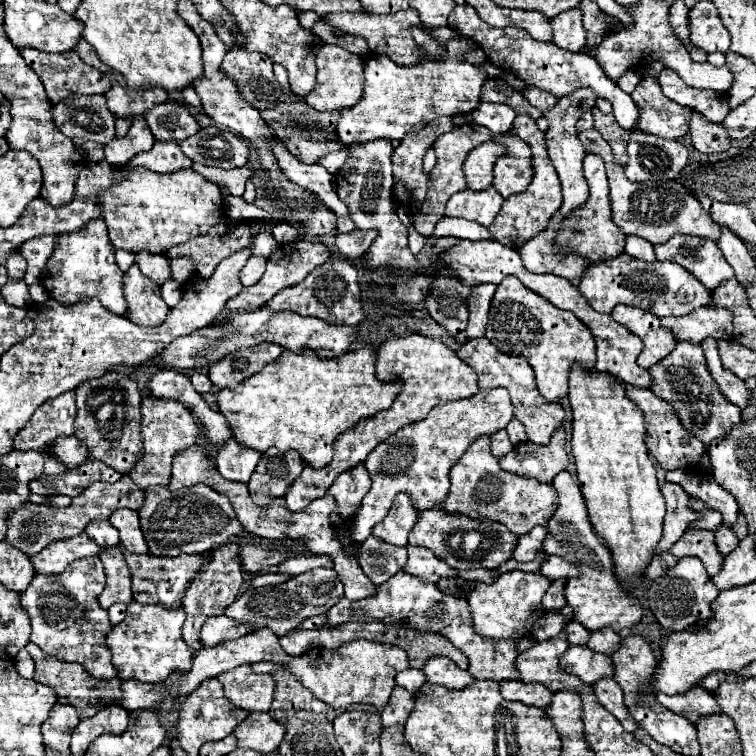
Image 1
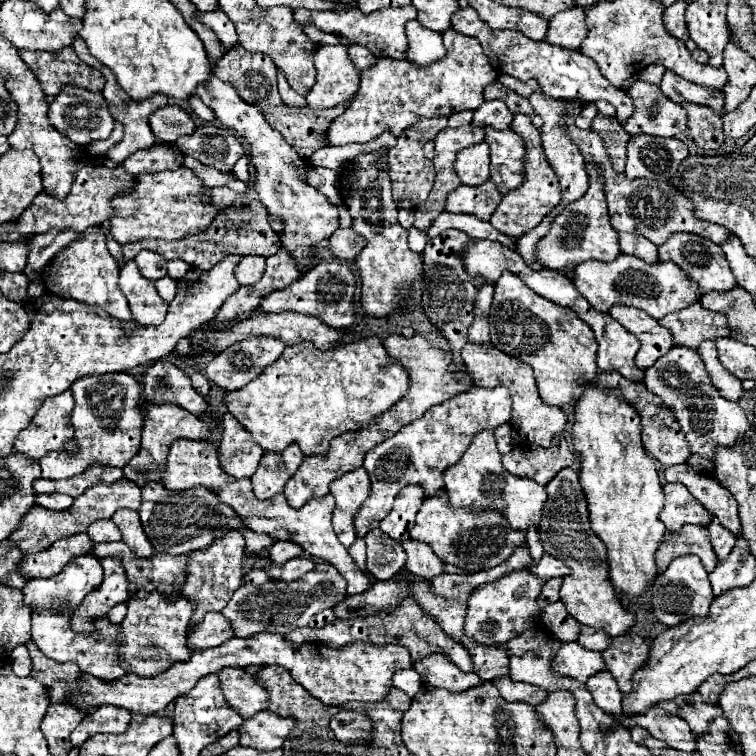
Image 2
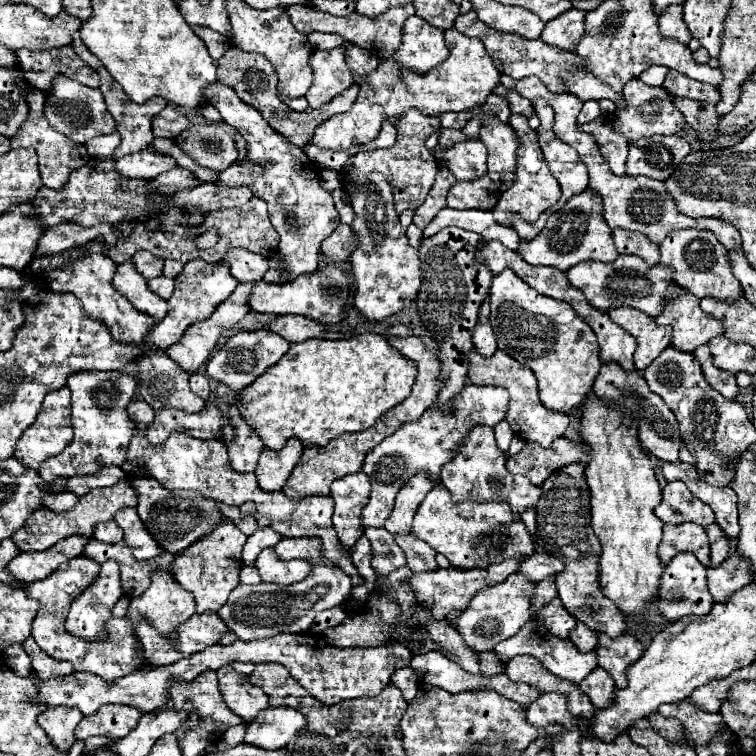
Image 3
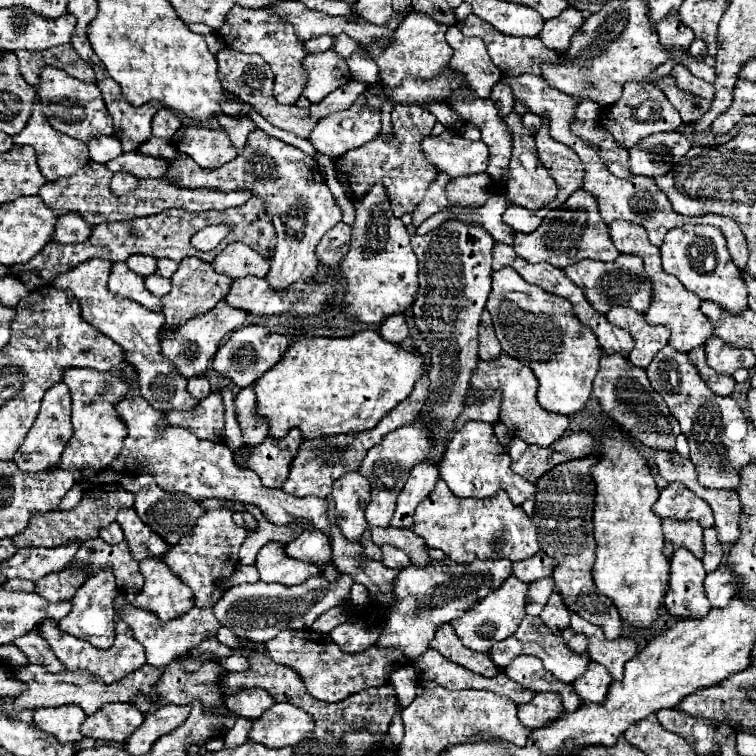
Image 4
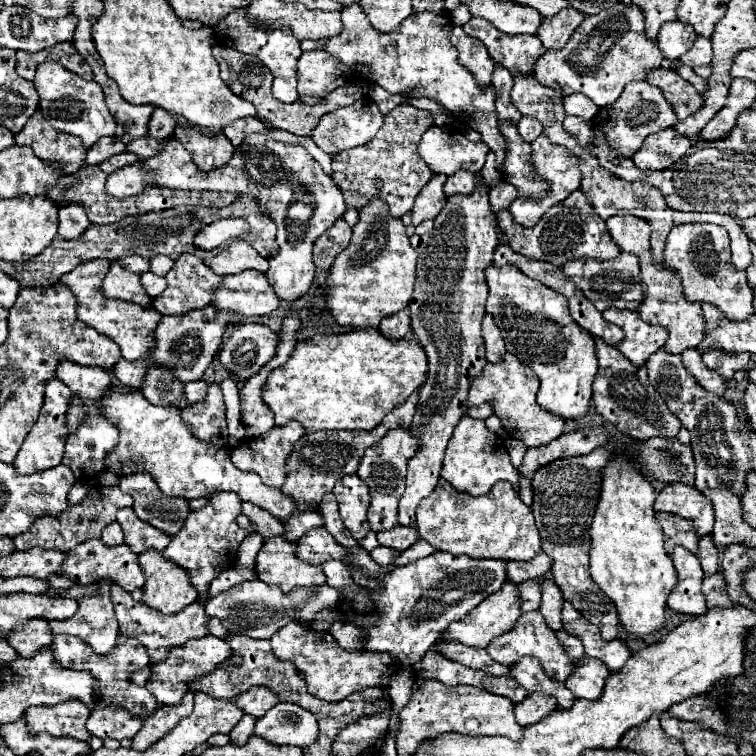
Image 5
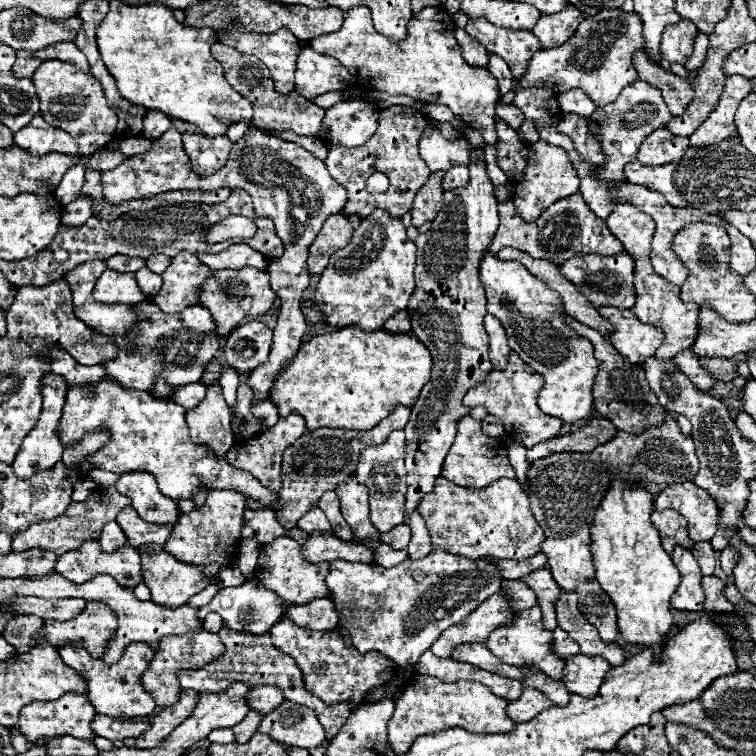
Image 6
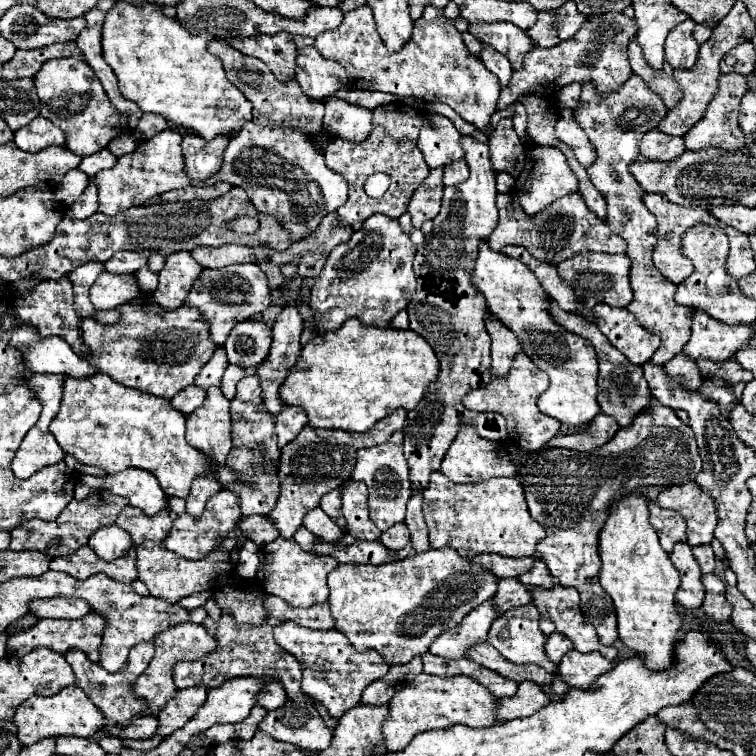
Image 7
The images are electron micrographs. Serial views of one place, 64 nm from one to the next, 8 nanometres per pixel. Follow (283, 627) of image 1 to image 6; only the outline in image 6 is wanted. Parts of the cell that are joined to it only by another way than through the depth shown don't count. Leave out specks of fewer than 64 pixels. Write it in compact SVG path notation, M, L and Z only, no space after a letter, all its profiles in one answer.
M246 580L242 586L236 586L236 588L224 588L220 590L212 602L208 606L204 606L208 612L216 612L220 614L220 618L224 620L224 626L232 628L232 630L242 630L242 632L252 632L252 634L266 634L270 632L270 628L274 624L278 624L282 618L284 618L284 612L288 606L294 606L294 604L288 604L288 600L280 600L280 596L274 596L272 590L264 588L262 584L258 584L256 580Z

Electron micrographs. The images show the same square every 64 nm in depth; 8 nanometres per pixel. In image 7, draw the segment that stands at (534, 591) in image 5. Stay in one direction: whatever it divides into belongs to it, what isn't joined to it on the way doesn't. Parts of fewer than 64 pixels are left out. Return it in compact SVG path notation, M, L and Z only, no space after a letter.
M500 578L498 580L498 592L492 600L502 612L506 612L510 608L530 604L532 596L528 596L528 588L518 578Z

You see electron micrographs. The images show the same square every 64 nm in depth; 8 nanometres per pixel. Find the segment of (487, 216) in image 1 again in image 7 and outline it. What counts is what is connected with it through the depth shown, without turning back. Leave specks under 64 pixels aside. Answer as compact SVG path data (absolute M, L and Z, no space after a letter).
M458 160L458 162L452 162L450 166L444 168L444 186L456 186L464 180L468 180L468 166L464 160Z

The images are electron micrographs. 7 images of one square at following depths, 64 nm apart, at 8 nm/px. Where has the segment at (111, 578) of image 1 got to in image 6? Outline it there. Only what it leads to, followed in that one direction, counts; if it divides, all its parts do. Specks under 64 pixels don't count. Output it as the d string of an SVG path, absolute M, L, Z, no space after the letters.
M88 602L84 612L72 620L46 620L44 636L38 640L52 646L62 646L66 642L82 644L92 658L100 658L116 632L116 614L106 608L106 604Z

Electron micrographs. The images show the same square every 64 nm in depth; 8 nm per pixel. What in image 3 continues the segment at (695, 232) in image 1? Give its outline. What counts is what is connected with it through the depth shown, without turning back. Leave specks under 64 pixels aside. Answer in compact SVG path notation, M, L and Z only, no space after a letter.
M502 74L500 76L500 84L504 84L508 90L518 92L524 98L534 100L536 96L542 96L542 98L546 98L550 102L550 106L556 112L554 132L556 132L556 136L562 142L566 142L566 144L570 144L572 148L578 150L578 154L580 154L580 158L586 164L588 174L590 174L590 186L588 188L596 190L602 196L602 200L604 200L604 218L606 218L610 228L624 228L624 230L632 230L632 232L642 232L654 244L660 244L668 236L668 232L672 232L672 230L680 230L680 228L706 228L706 230L714 232L714 236L726 248L736 248L736 246L742 244L738 230L732 224L728 224L728 222L722 222L722 220L716 220L716 218L688 218L688 216L680 214L680 210L676 208L676 202L666 192L664 182L654 180L654 178L644 178L644 176L636 176L636 178L632 178L632 176L616 176L608 168L608 162L604 160L604 156L600 154L594 136L590 136L590 134L586 134L586 132L576 128L576 116L580 114L580 108L584 104L576 96L572 96L572 94L552 94L552 92L548 92L544 88L542 80L536 78L536 76L524 78L524 80L514 80L514 78Z

